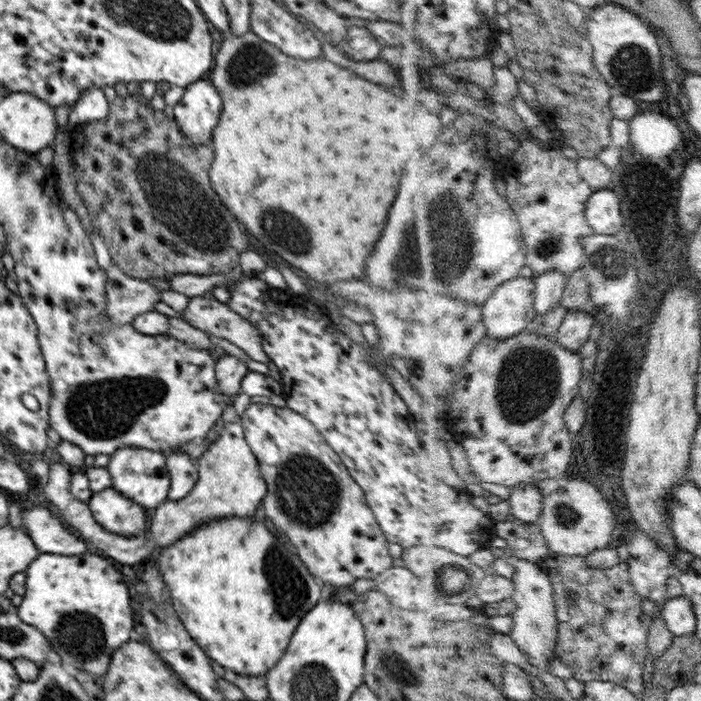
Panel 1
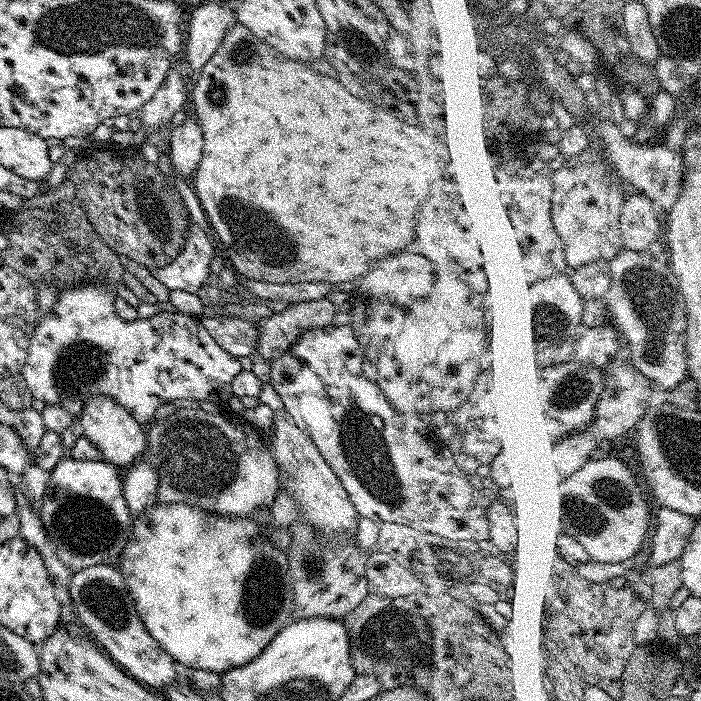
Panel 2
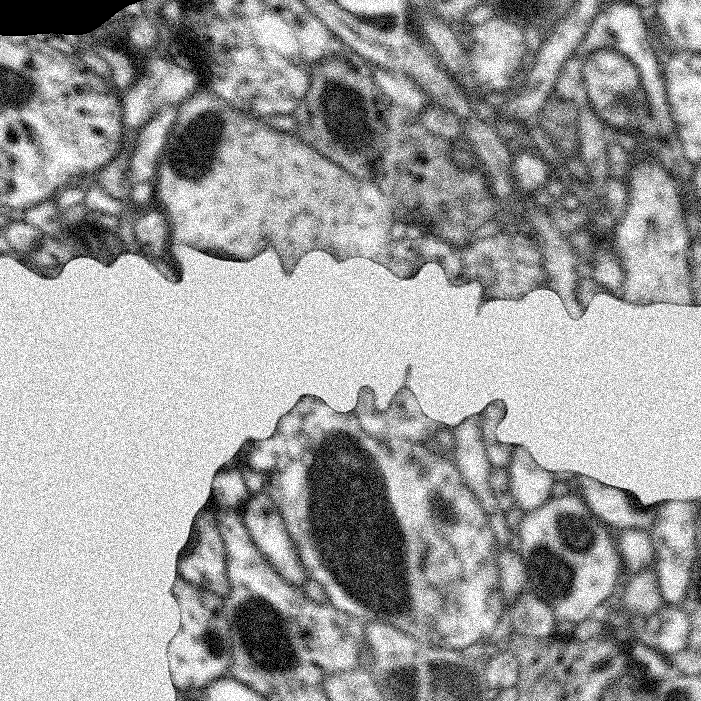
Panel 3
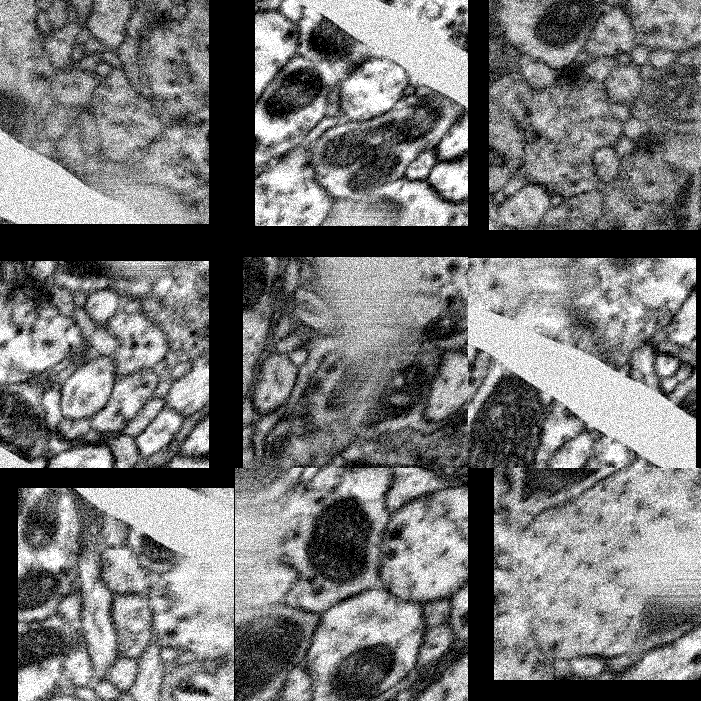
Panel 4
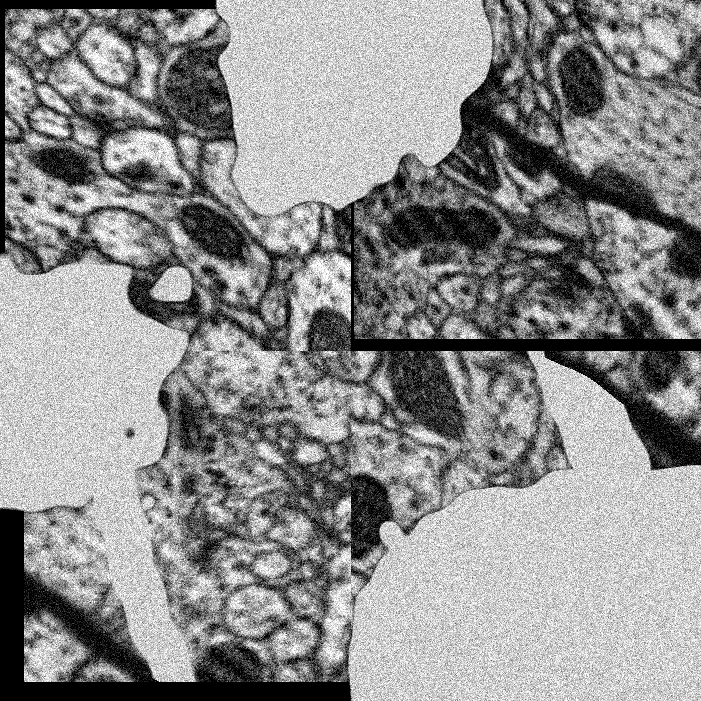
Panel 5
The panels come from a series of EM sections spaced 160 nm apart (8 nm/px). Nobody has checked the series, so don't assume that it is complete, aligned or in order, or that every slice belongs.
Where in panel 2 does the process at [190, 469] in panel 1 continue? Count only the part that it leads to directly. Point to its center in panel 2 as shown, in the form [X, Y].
[139, 483]

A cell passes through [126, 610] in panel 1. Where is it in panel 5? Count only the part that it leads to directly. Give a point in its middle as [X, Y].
[132, 240]

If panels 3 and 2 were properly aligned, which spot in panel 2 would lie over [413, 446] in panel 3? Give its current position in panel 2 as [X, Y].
[423, 427]

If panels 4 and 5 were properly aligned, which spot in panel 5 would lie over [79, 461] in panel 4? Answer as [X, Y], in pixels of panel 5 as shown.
[140, 140]

